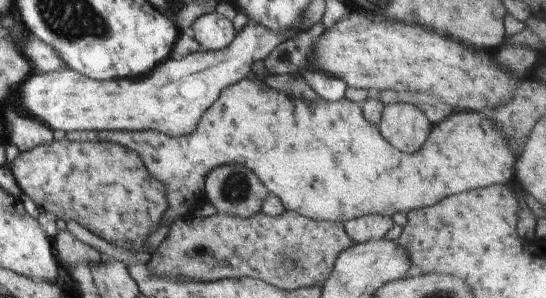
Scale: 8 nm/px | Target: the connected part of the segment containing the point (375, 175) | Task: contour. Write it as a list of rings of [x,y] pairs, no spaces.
[[[244,77],[234,84],[228,85],[222,89],[218,100],[211,104],[207,111],[204,112],[196,130],[192,134],[184,134],[180,138],[170,138],[162,132],[155,130],[145,130],[138,132],[137,130],[72,130],[68,132],[65,138],[70,141],[92,141],[102,142],[116,142],[124,148],[132,148],[142,160],[144,160],[144,166],[148,170],[148,174],[156,180],[160,180],[164,186],[166,186],[166,198],[168,198],[168,210],[164,215],[163,223],[173,223],[176,218],[184,217],[185,215],[192,215],[194,212],[195,205],[200,204],[205,194],[204,180],[206,180],[206,174],[218,166],[226,166],[226,164],[242,164],[246,168],[250,168],[262,182],[264,186],[272,192],[274,196],[278,196],[282,200],[282,204],[285,206],[285,210],[292,210],[302,214],[306,218],[312,218],[312,220],[330,220],[330,222],[346,222],[350,218],[358,218],[358,216],[364,216],[364,214],[382,214],[382,216],[392,216],[396,212],[410,212],[410,210],[416,210],[422,207],[428,207],[432,204],[436,204],[439,200],[446,198],[448,195],[455,195],[458,193],[466,192],[467,190],[479,189],[482,187],[492,186],[494,184],[505,184],[509,183],[514,179],[514,165],[519,157],[513,146],[503,137],[499,124],[494,124],[488,116],[488,111],[482,112],[468,112],[468,111],[455,111],[444,118],[442,122],[433,125],[432,132],[428,136],[428,140],[424,143],[424,146],[414,152],[414,154],[406,154],[396,150],[392,144],[388,144],[385,138],[380,136],[381,132],[379,124],[372,124],[364,118],[362,105],[350,101],[347,98],[342,98],[338,102],[316,102],[316,104],[306,104],[304,100],[290,100],[286,94],[278,94],[278,92],[272,92],[268,88],[264,81],[258,79]]]

